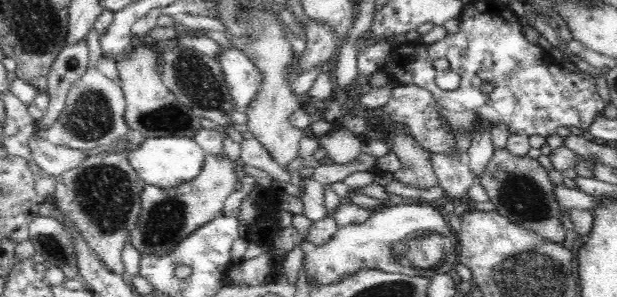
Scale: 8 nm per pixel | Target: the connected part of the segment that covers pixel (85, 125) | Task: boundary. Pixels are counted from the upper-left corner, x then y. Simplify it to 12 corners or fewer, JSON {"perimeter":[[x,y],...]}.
{"perimeter":[[94,27],[87,69],[44,134],[81,150],[125,136],[122,87],[99,72]]}

